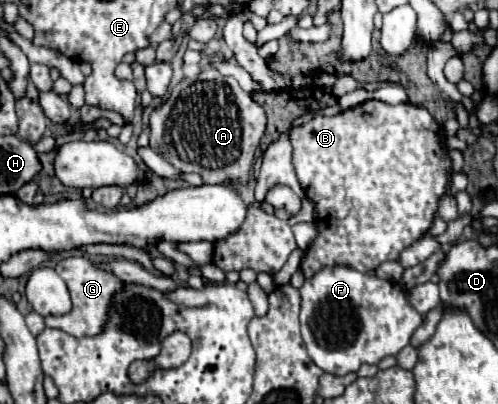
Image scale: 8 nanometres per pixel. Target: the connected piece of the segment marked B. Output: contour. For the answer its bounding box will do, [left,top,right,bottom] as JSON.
[289,100,451,278]

